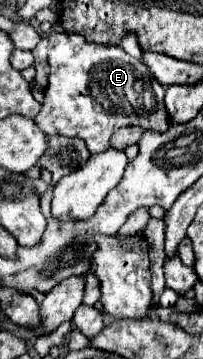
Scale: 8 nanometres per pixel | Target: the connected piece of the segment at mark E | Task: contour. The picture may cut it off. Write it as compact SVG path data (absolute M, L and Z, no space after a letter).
M54 30L48 34L48 62L50 62L50 78L44 90L44 104L34 122L48 136L76 136L82 138L92 154L104 152L110 148L110 136L114 130L122 126L138 126L152 128L156 132L164 132L170 128L168 112L164 110L164 86L152 76L152 72L140 60L126 54L120 46L100 46L88 44L80 34L68 34L62 30Z

